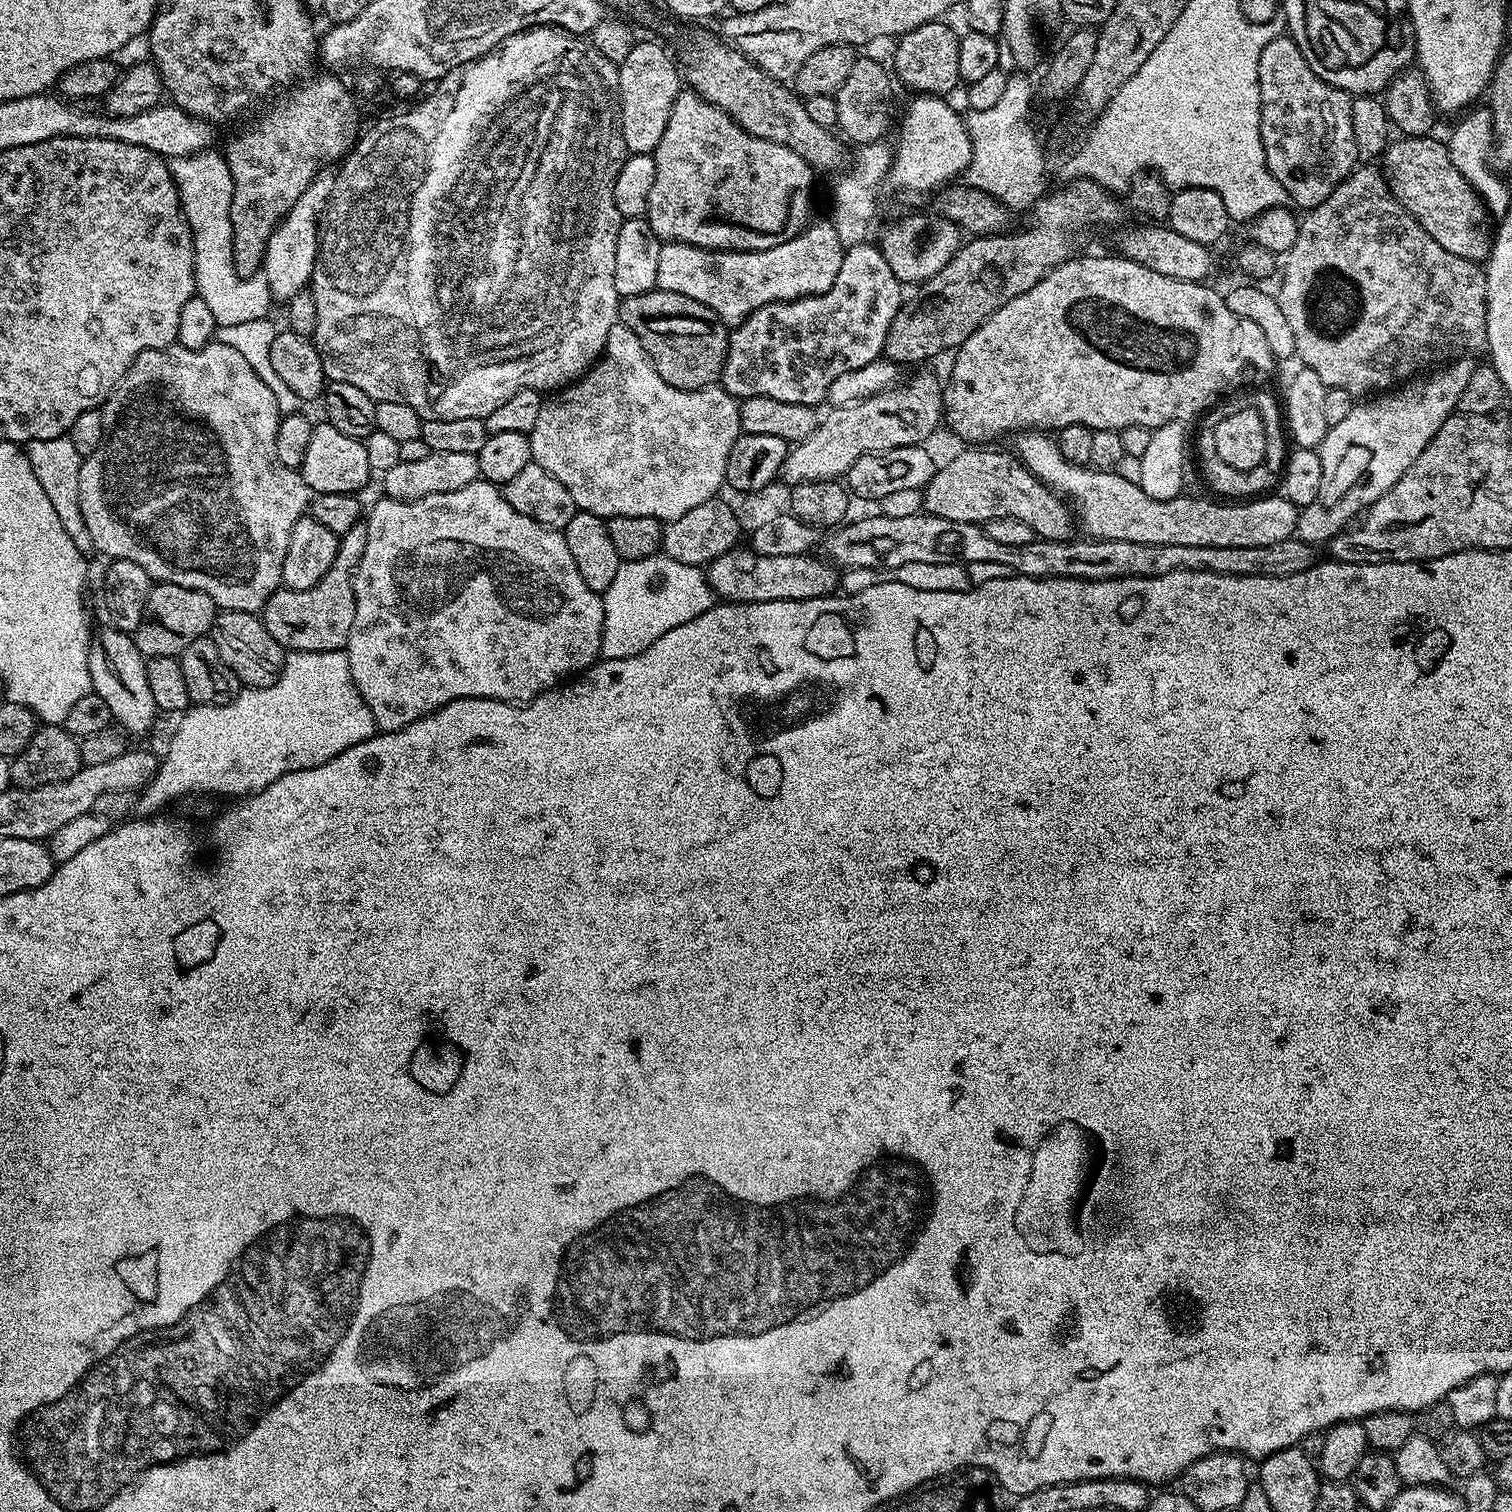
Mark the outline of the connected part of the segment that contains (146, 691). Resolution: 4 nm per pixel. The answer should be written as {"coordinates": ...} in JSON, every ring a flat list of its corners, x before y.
{"coordinates":[[104,626,101,632,97,631,88,646,88,669,92,691,99,694,106,706,110,706,113,721,125,733,144,732,151,726,152,719,158,716,158,709,147,681,146,658,137,650,129,633,111,626]]}

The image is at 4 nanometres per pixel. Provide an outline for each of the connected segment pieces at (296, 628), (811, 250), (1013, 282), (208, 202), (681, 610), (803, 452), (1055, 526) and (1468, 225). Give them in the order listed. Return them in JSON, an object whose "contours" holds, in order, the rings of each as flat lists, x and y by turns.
{"contours":[[[361,522,350,526,350,530,346,530,344,535,340,537,340,545,338,546,338,554,334,558,334,562,330,566,330,570,326,570,326,574,322,574,322,578,314,585,310,586,310,590,298,590,290,592,287,590,278,590,276,593,264,603,262,609,262,619,266,630,270,630,270,634,274,634,274,638,283,646,285,650,293,652,338,652,347,649,348,639,350,638,350,626,354,626,354,614,356,613,356,571,362,562,362,554,366,554,366,534,368,533,367,523]],[[824,218,817,222,809,223,804,231,797,234,794,238,790,238,790,242,782,242,778,246,774,246,770,250,754,250,753,252,715,252,714,250,706,250,698,246,690,246,689,244,674,244,671,242,661,243,660,253,658,254,658,278,656,279,656,288,662,292,673,292,674,294,686,294,686,298,694,298,694,302,702,302,702,306,706,306,710,310,716,312,716,317,723,324,735,326,741,324,746,317,754,314,756,310,762,306,770,306,771,304,782,304,785,300,797,300,803,296,817,296,826,290,830,290,830,286,834,286,834,278,838,278,838,270,842,270,842,262,844,261,844,253,846,249,842,246,838,238,838,232,832,224,831,219]],[[1072,178,1067,183,1065,188,1060,188,1057,192,1049,191,1040,197,1031,213,1032,228,1024,228,1021,232,1005,230,999,234,969,239,969,244,968,241,961,243,956,256,950,258,950,262,946,262,946,266,942,266,942,270,938,270,934,278,919,285,918,292,924,297,921,300,912,300,909,304,908,301,901,303,894,322,890,322,890,334,886,336,884,356,898,366,904,366,932,360,935,356,942,355,947,348,959,348,962,342,966,342,966,338,970,338,970,334,974,334,974,330,978,330,978,326,982,326,982,322,986,322,986,318,990,318,990,314,1006,306,1006,302,1018,298,1018,294,1026,294,1030,286,1034,286,1048,272,1053,272,1059,264,1073,259,1078,252,1076,247,1095,228,1115,229,1121,223,1119,220,1124,216,1125,205,1120,205,1116,201,1119,199,1108,189,1098,182,1083,178]],[[205,150,195,156,178,156,171,161,172,177,180,195,184,217,192,227,196,295,210,306,219,326,239,326,241,322,265,319,274,307,272,291,263,275,240,276,232,253,232,175,219,151]],[[657,554,641,560,626,560,621,563,614,582,603,592,604,629,600,643,600,656,605,660,630,658,642,654,662,634,706,614,714,603,714,593,708,584,703,567,683,564,674,558]],[[924,372,909,384,897,383,885,392,874,394,857,404,847,404,844,408,832,408,829,413,828,417,825,415,821,419,810,438,791,445,782,469,784,483,795,486,812,481,835,481,848,473,850,466,866,454,923,445,927,436,942,424,942,380]],[[965,447,954,462,947,463,932,475,931,482,923,489,927,515,981,526,998,518,1018,518,1018,522,1026,522,1039,539,1063,537,1064,523,1069,516,1065,501,1045,487,1018,456,1011,451,995,452,992,448,995,447]],[[1435,135,1427,136,1409,136,1407,138,1393,139,1382,157,1382,171,1385,180,1388,181,1388,188,1392,192,1394,199,1414,217,1438,242,1438,246,1443,246,1445,250,1450,250,1450,254,1458,254,1458,258,1475,260,1477,262,1487,261,1488,255,1492,252,1493,237,1490,235,1490,228,1484,225,1484,216,1486,209,1477,192,1472,189,1458,174,1458,170,1452,161,1452,155,1448,152,1448,145,1443,139,1435,140]]]}

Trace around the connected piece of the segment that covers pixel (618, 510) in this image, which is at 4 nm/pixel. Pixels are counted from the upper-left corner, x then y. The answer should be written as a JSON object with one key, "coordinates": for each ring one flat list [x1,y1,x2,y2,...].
{"coordinates":[[622,323,612,325,610,334,606,338,606,346,599,360,580,377,579,380,567,385,563,390,557,391,553,400,545,399,538,410,538,422,534,422,534,430,528,436,532,447,532,459,542,470,546,470,566,490,570,490,570,498,574,498,577,509,581,512,589,512,595,516,611,518,614,516,652,516,655,520,667,522,682,518,694,506,702,506,702,502,713,499,720,487,726,483,728,474,728,459,734,442,741,436,740,431,740,406,737,397,725,392,723,387,699,388,697,392,678,390,670,386,658,374,654,362,646,354,638,334,630,330]]}

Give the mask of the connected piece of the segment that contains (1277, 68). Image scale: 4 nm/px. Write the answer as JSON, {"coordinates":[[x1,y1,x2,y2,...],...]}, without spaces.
{"coordinates":[[1281,34,1271,40,1258,58,1258,86,1260,87,1260,133,1262,150,1266,154,1268,172,1286,190,1289,201,1297,209,1318,207,1357,167,1352,125,1353,97,1341,88,1330,86,1310,70,1310,62,1291,36]]}

